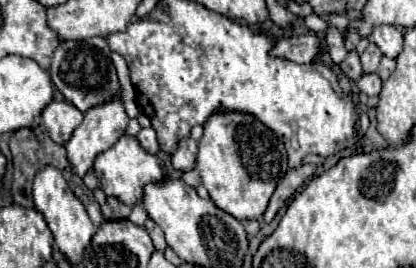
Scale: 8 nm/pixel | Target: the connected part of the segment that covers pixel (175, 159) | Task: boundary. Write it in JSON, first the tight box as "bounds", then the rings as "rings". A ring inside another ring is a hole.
{"bounds":[172,138,198,172],"rings":[[[184,138],[180,140],[178,150],[172,154],[172,166],[178,172],[188,172],[194,168],[196,162],[196,154],[198,154],[198,142],[194,138]]]}

